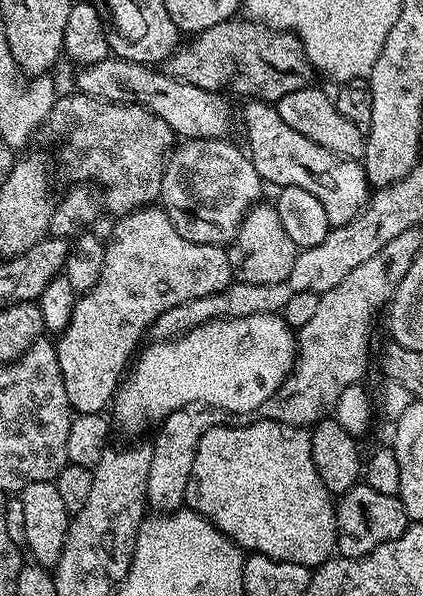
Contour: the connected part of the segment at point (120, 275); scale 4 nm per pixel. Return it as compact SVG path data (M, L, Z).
M136 209L133 213L124 214L118 221L121 222L114 227L113 238L108 238L105 247L99 283L78 296L71 311L71 323L67 323L55 341L59 371L63 371L69 408L74 414L105 413L110 408L117 395L119 382L135 350L142 344L141 336L144 338L148 334L149 328L155 319L159 319L159 315L163 315L163 311L171 311L171 307L179 307L179 303L187 303L191 299L215 295L235 281L228 252L219 245L200 245L191 243L191 239L183 239L183 235L175 231L175 223L171 223L164 209Z

